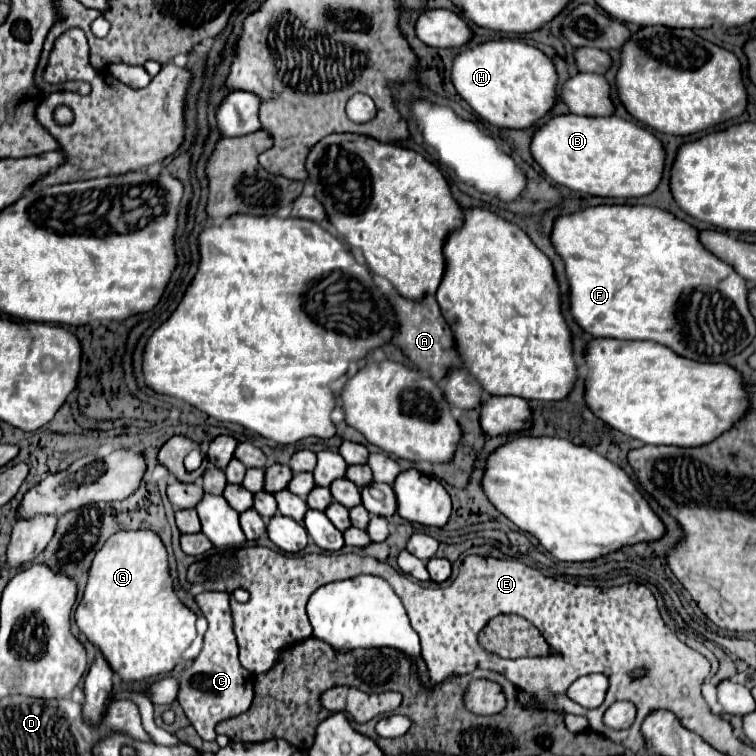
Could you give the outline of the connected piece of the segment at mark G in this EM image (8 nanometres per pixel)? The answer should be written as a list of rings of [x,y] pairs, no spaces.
[[[121,530],[113,534],[107,544],[103,544],[91,564],[89,582],[77,606],[75,620],[79,630],[109,660],[113,672],[129,682],[147,682],[163,672],[173,670],[175,660],[191,646],[197,636],[197,616],[177,598],[165,544],[153,530]]]

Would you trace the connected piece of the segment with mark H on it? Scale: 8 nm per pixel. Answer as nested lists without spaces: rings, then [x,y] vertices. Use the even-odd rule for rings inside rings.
[[[493,40],[463,50],[453,62],[451,78],[471,108],[497,128],[531,128],[559,100],[559,80],[553,60],[521,40]]]

